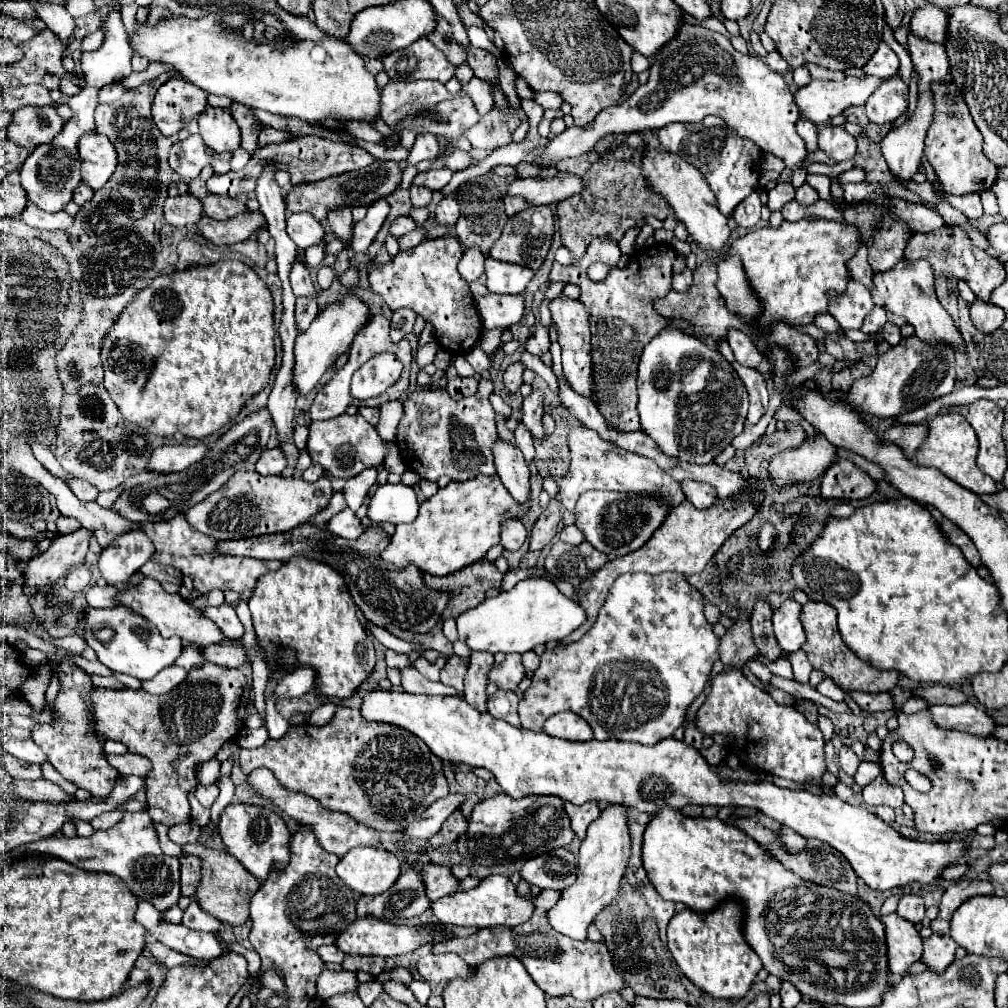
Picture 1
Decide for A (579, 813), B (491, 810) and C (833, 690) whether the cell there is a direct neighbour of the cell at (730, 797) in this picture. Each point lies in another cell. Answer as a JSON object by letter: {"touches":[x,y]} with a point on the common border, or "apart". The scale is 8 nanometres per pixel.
{"A":{"touches":[582,803]},"B":{"touches":[534,794]},"C":"apart"}

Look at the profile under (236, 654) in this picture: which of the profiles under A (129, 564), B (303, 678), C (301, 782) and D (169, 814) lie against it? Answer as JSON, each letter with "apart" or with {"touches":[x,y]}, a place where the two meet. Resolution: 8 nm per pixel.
{"A":"apart","B":"apart","C":"apart","D":{"touches":[222,665]}}

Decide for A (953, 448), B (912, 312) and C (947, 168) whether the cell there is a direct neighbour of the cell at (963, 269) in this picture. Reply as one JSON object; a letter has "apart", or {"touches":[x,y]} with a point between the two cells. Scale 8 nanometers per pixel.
{"A":"apart","B":{"touches":[925,260]},"C":"apart"}

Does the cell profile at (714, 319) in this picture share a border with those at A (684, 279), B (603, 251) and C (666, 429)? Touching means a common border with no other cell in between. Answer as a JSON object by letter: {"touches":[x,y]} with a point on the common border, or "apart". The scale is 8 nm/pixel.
{"A":{"touches":[688,288]},"B":{"touches":[656,308]},"C":{"touches":[693,335]}}

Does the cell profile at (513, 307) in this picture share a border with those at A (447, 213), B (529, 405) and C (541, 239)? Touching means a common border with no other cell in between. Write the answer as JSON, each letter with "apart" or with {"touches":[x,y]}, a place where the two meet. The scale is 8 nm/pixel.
{"A":"apart","B":"apart","C":"apart"}

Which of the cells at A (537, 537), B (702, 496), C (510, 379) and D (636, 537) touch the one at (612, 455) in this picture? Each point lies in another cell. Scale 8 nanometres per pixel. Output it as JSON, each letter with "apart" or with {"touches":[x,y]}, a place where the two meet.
{"A":{"touches":[561,503]},"B":{"touches":[682,491]},"C":"apart","D":{"touches":[620,491]}}

